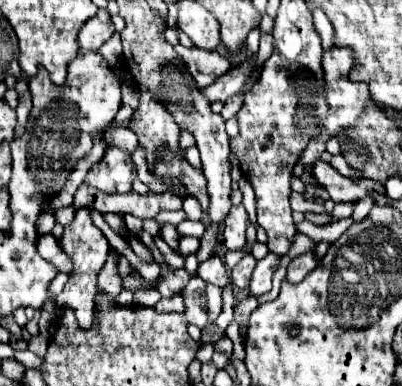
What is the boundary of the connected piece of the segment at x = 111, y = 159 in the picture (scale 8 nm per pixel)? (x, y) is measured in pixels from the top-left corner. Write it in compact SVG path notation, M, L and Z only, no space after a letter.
M111 147L105 151L101 161L89 169L85 185L91 185L105 193L129 193L135 177L137 173L131 163L131 155L117 147Z

